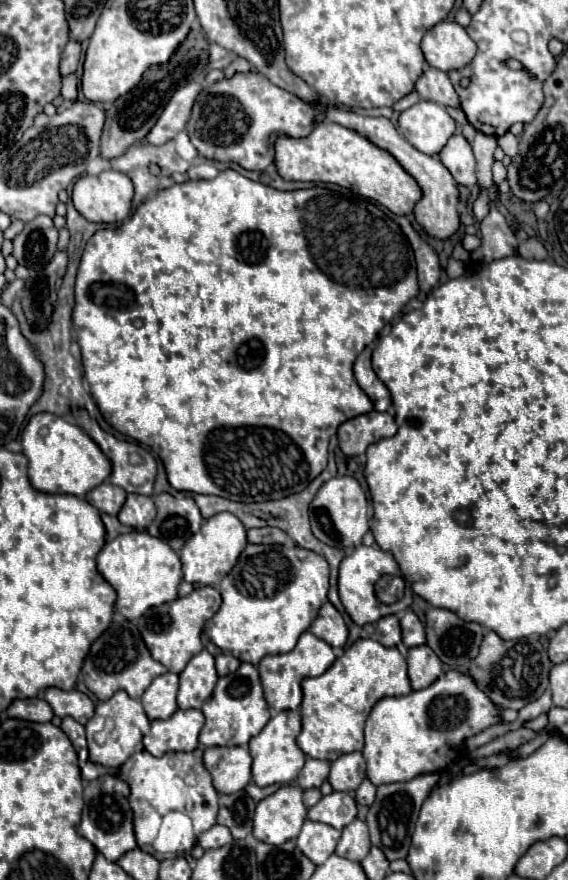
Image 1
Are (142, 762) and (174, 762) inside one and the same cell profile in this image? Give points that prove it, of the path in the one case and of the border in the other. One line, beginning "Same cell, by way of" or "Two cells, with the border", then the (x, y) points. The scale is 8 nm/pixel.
Same cell, by way of (158, 764)

